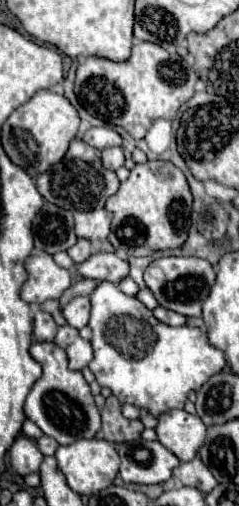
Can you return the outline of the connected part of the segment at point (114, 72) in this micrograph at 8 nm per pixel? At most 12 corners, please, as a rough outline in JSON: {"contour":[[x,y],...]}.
{"contour":[[138,42],[76,70],[88,114],[138,140],[194,96],[194,68]]}

